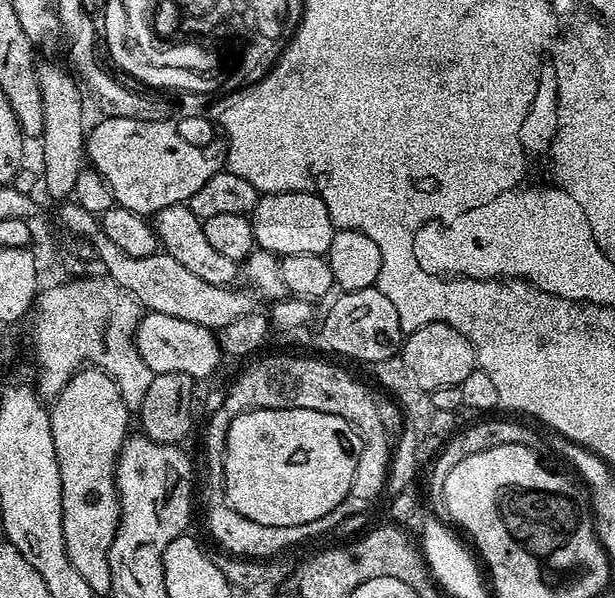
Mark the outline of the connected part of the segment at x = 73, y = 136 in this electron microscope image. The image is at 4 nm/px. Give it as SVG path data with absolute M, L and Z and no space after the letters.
M42 63L37 70L39 90L43 94L45 122L45 128L39 137L41 143L39 168L43 173L43 188L49 191L50 198L57 200L56 202L68 201L73 196L75 178L79 178L81 169L87 164L85 150L87 123L85 124L85 108L81 105L83 88L72 75L70 76L57 64Z

